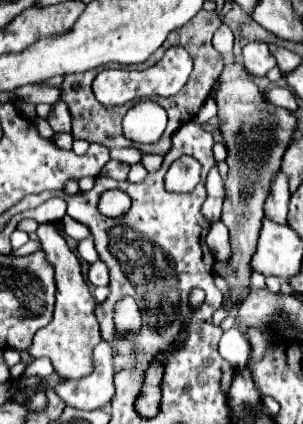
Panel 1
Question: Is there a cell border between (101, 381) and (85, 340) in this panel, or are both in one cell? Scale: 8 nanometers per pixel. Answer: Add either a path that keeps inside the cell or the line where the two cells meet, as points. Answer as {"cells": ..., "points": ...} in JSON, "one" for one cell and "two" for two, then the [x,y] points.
{"cells":"two","points":[[63,379],[80,380],[82,377],[89,375],[93,371],[93,348],[98,343],[100,343],[101,340]]}

